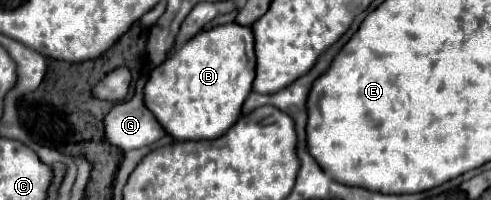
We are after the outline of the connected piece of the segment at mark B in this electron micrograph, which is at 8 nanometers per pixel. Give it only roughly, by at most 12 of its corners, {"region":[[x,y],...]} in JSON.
{"region":[[200,31],[150,73],[176,141],[218,139],[252,91],[254,37]]}

